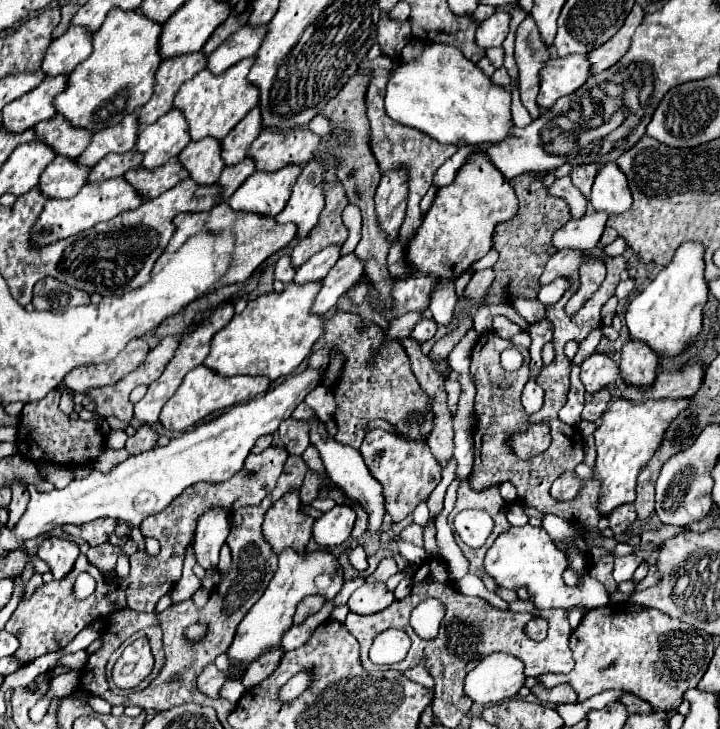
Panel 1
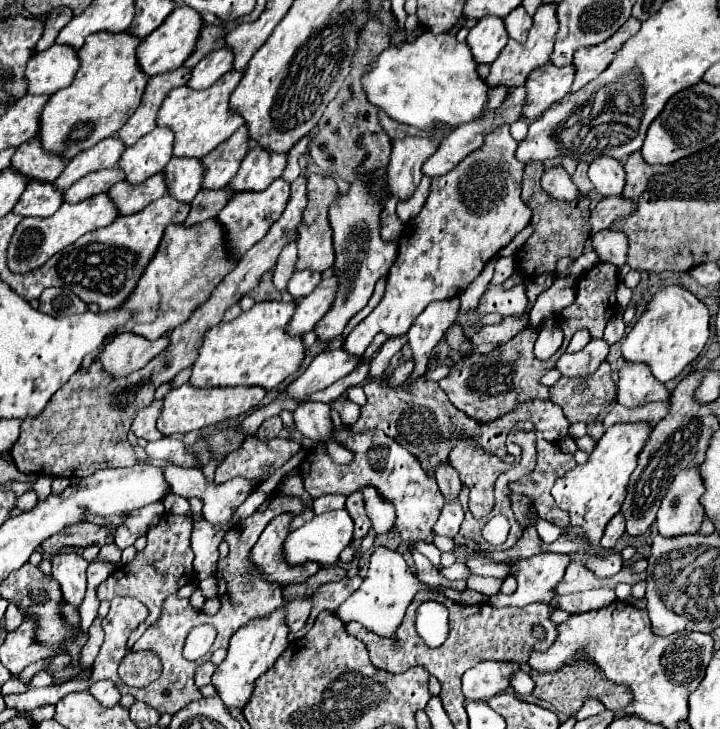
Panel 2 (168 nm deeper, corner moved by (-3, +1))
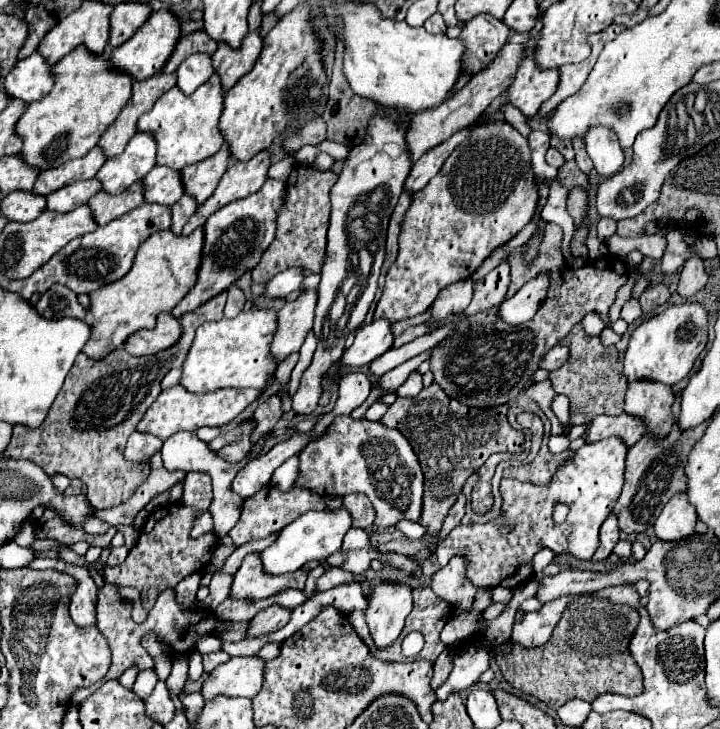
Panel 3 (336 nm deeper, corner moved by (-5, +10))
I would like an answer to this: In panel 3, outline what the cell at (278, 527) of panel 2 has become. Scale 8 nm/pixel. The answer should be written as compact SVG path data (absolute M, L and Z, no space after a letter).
M251 552L243 558L243 564L235 574L233 588L231 588L231 598L257 600L257 598L273 596L273 594L277 594L281 590L287 590L287 588L303 590L309 572L311 570L299 568L291 574L277 574L277 576L267 574L263 570L261 552Z

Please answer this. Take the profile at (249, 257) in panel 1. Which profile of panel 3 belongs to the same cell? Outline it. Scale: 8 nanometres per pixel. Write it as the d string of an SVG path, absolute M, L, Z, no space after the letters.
M199 226L199 230L193 230L189 236L173 234L171 230L151 234L139 248L135 266L127 276L123 276L119 282L113 282L113 286L105 286L103 290L89 294L93 330L83 352L89 358L105 358L111 350L121 348L129 334L143 328L155 328L157 316L161 312L171 312L195 286L203 256L203 240L203 226Z

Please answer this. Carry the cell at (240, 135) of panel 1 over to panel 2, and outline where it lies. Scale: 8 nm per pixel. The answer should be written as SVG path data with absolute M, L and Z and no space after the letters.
M243 125L235 131L225 143L215 147L209 155L203 157L205 177L203 177L203 189L223 189L239 171L241 159L249 151L249 133Z

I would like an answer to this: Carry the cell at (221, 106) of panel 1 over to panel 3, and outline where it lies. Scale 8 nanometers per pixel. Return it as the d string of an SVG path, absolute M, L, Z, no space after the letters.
M213 74L189 96L173 86L155 102L147 114L143 114L143 118L139 118L137 128L141 132L153 132L157 140L157 164L181 170L183 166L213 156L221 148L223 134L219 132L219 116L223 110L223 94L225 92L219 74Z

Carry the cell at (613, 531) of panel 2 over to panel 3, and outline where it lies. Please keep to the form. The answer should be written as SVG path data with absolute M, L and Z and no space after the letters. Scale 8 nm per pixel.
M611 514L611 518L607 518L607 522L603 522L599 540L601 540L601 544L599 544L593 560L605 560L613 552L615 544L619 542L619 520L615 514Z

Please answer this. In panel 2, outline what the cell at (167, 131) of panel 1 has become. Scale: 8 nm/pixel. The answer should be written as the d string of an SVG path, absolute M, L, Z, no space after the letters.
M165 127L153 129L149 135L141 137L133 147L125 149L117 167L125 171L127 183L143 183L151 175L163 171L163 167L173 157L173 131Z

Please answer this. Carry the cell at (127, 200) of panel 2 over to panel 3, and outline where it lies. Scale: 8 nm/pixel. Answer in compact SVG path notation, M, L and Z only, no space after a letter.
M135 182L135 186L129 186L125 192L121 194L109 194L105 190L97 192L91 200L89 206L91 210L95 210L95 220L99 226L123 216L125 212L141 206L145 202L145 188L143 182Z

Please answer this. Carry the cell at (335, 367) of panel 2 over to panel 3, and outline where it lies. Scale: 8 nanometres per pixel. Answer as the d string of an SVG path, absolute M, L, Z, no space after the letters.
M383 318L373 320L371 324L357 330L355 342L343 352L339 364L349 368L365 366L375 358L379 358L383 352L387 352L391 344L393 344L393 336L389 330L389 322Z

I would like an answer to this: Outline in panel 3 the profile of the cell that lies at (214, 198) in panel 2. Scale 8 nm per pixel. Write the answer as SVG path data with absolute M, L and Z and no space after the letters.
M185 194L179 202L175 202L175 204L171 206L171 212L173 212L173 224L171 224L171 230L181 234L181 232L183 232L183 226L185 226L187 220L195 214L195 210L197 210L197 202L195 202L193 196L189 198L189 194Z

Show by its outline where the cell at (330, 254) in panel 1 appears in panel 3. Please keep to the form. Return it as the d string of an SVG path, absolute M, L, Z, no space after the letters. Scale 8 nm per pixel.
M289 268L269 280L265 294L271 298L285 298L287 294L299 290L303 280L305 280L305 272L301 268Z

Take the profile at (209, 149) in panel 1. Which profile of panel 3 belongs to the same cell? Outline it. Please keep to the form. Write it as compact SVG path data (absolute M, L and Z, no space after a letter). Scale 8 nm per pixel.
M155 166L143 178L143 184L147 186L147 202L173 206L185 194L181 172L169 166Z

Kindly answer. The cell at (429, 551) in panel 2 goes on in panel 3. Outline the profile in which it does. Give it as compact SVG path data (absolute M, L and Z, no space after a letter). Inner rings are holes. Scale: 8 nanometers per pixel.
M611 436L579 448L571 460L559 466L551 478L553 482L547 486L503 478L499 488L503 496L503 520L457 526L451 530L435 548L439 564L447 566L451 556L461 554L469 562L467 578L475 586L515 588L533 576L531 558L543 546L551 548L555 554L567 552L581 560L589 560L599 548L599 528L615 508L621 494L625 456L627 444L619 440L619 436ZM555 502L565 502L569 506L569 514L563 524L555 524L551 518Z

